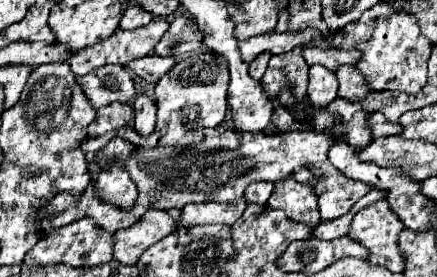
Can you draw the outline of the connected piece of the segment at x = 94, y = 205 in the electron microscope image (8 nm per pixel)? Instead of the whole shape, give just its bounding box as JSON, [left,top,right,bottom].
[43,125,371,233]

